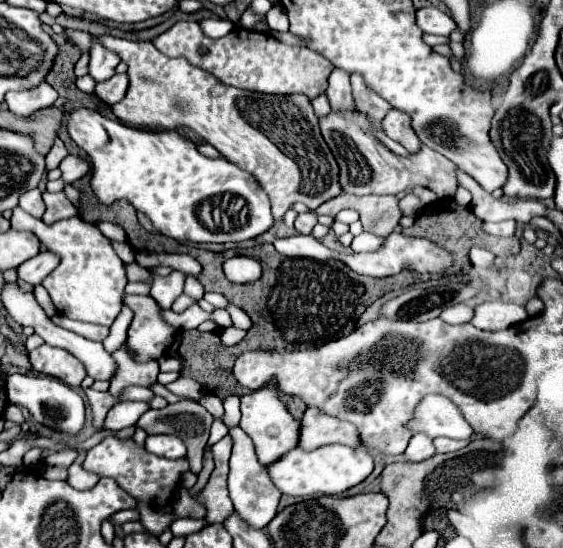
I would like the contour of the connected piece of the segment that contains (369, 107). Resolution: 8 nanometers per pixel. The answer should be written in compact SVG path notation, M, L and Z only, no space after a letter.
M352 73L350 83L352 83L352 95L354 95L354 101L356 101L356 107L362 109L372 121L382 121L382 117L390 109L390 103L386 99L382 99L378 93L374 93L364 83L362 75Z

